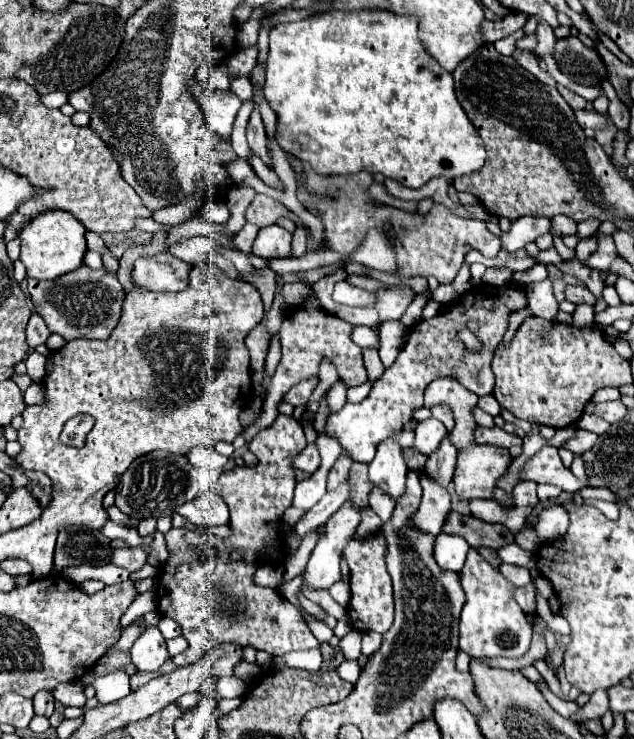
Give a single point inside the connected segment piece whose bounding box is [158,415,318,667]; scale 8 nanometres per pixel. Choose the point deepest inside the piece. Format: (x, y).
(217, 601)

